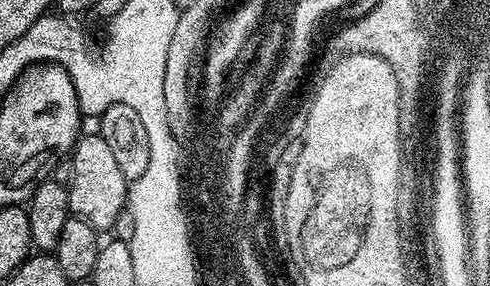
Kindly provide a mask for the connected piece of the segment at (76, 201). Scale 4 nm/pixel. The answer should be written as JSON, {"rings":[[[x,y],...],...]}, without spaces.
{"rings":[[[83,133],[75,142],[72,151],[75,176],[68,185],[70,192],[70,213],[73,217],[83,218],[99,232],[109,231],[116,224],[116,216],[128,206],[128,180],[112,156],[112,148],[102,139],[101,133]]]}

